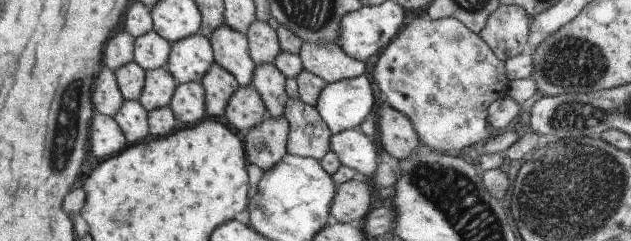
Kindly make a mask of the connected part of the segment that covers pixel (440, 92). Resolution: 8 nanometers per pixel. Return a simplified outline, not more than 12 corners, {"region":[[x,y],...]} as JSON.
{"region":[[417,16],[371,76],[421,145],[491,136],[504,62],[451,17]]}

